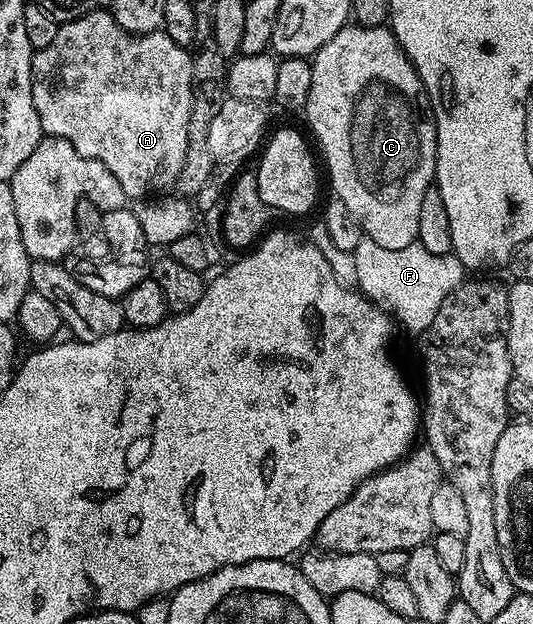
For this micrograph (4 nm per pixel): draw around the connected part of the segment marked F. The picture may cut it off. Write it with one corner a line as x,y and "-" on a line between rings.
361,236
351,257
357,267
355,284
359,290
369,301
391,314
399,324
401,321
405,331
413,335
423,333
430,323
434,323
438,307
442,307
446,297
466,280
464,265
456,256
452,253
432,255
418,243
401,249
387,249
378,247
374,239

